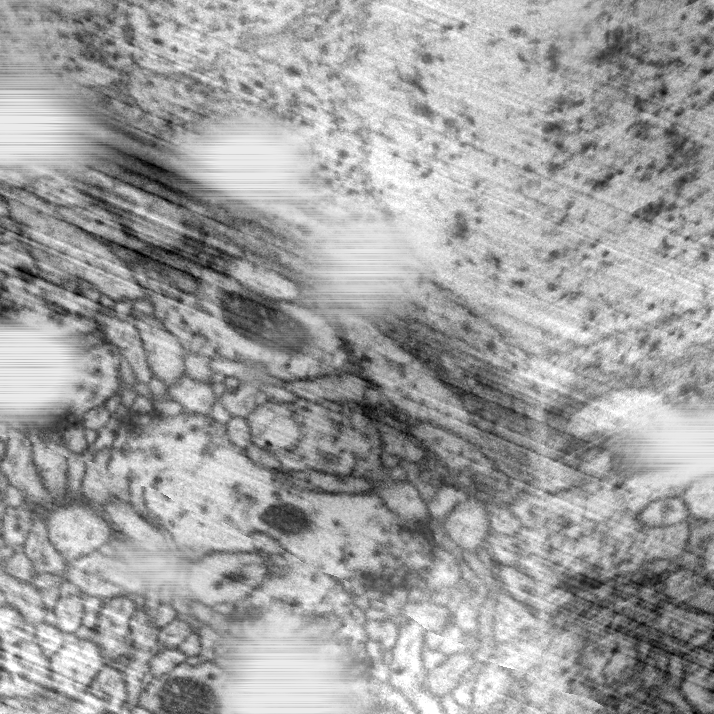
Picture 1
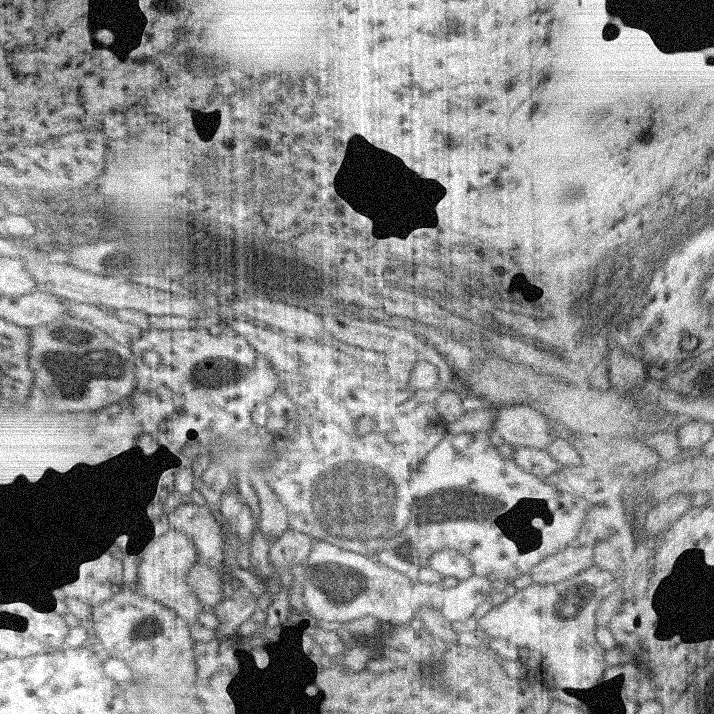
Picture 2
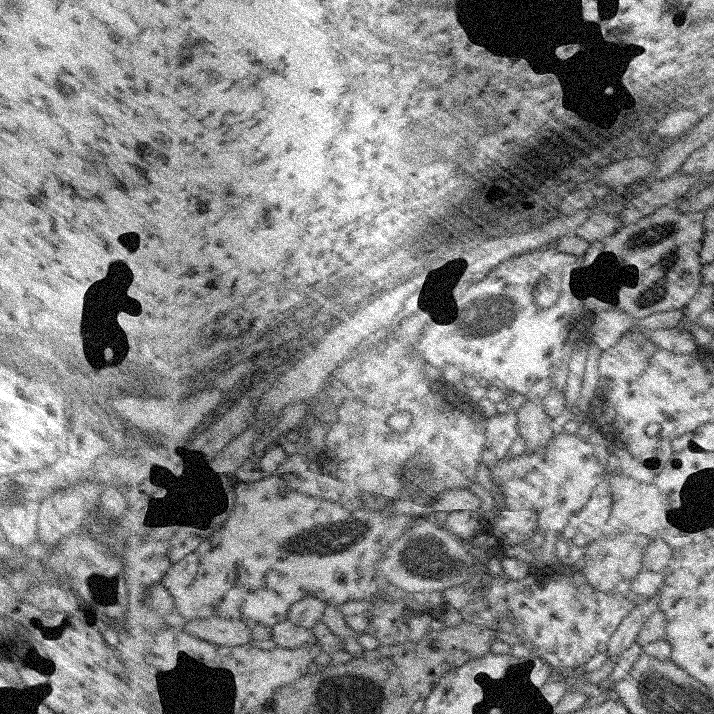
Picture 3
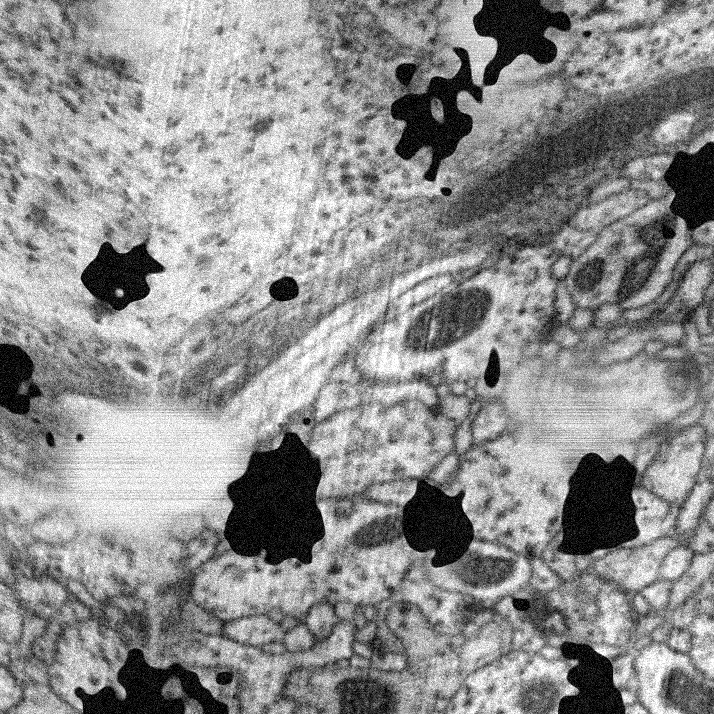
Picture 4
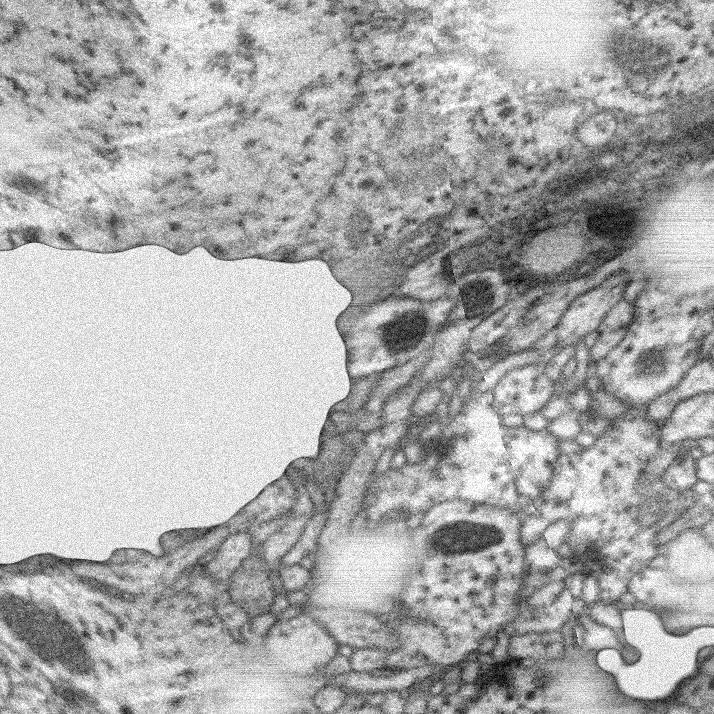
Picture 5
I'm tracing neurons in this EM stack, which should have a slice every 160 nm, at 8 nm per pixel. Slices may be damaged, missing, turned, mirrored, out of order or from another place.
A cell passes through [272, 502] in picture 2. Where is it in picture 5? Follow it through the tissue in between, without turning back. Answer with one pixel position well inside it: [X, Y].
[524, 390]

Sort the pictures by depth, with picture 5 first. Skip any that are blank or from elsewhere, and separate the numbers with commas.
5, 1, 4, 3, 2

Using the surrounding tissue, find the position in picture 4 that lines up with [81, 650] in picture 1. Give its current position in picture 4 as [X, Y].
[651, 642]

